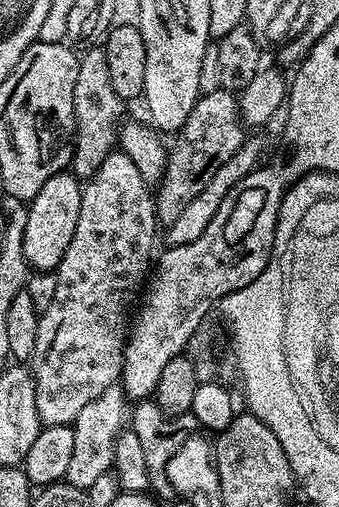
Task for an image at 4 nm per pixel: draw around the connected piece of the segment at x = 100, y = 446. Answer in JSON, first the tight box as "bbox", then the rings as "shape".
{"bbox":[64,385,129,489],"shape":[[[120,385],[105,389],[100,396],[94,397],[94,401],[90,401],[90,405],[84,406],[82,413],[78,413],[74,424],[74,450],[70,466],[64,474],[67,483],[86,489],[94,485],[97,477],[102,477],[112,471],[114,445],[119,435],[126,430],[129,419],[129,397]]]}

